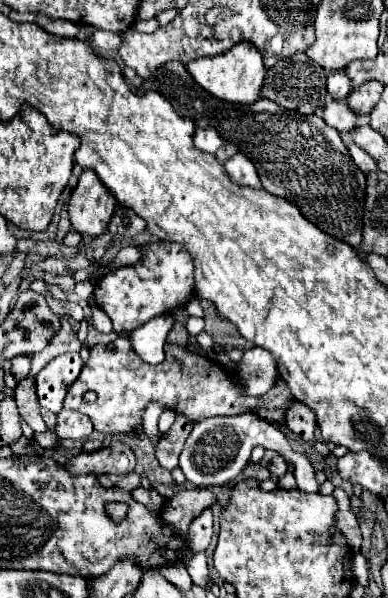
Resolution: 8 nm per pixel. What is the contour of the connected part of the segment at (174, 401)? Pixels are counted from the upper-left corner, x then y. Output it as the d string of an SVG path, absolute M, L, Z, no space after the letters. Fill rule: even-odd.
M119 336L115 340L113 350L101 344L95 346L79 378L69 386L63 406L87 414L93 420L97 432L129 434L133 428L141 426L141 414L151 400L163 404L165 408L177 414L185 414L191 422L201 422L211 416L255 412L263 420L269 420L271 424L283 424L283 410L295 402L289 388L283 382L279 382L279 386L269 392L269 398L247 396L243 388L221 366L211 364L207 358L201 358L189 352L187 348L173 344L167 344L165 352L167 352L165 362L151 366L133 352L125 336ZM87 390L97 392L95 404L83 398Z

